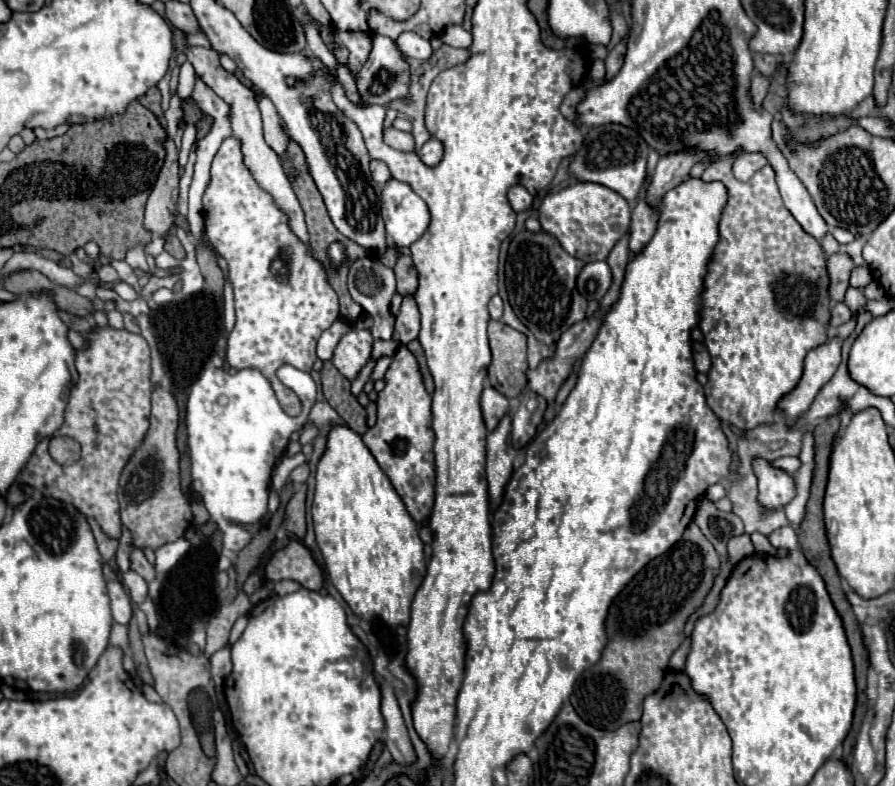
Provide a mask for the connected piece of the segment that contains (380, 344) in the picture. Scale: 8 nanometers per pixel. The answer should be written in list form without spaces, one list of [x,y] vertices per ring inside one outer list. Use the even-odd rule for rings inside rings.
[[[392,335],[392,339],[388,339],[388,341],[378,339],[378,341],[374,343],[374,349],[372,349],[372,359],[378,359],[378,357],[382,357],[382,355],[392,355],[398,345],[400,345],[400,341],[398,341],[396,335]]]

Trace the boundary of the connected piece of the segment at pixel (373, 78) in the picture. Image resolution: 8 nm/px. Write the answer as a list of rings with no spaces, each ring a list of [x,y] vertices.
[[[374,35],[374,43],[372,43],[372,51],[370,51],[370,59],[362,65],[362,71],[358,71],[358,75],[354,75],[356,87],[358,87],[358,95],[360,95],[360,107],[368,107],[368,105],[388,105],[390,101],[390,93],[394,93],[394,99],[400,99],[408,93],[408,81],[410,81],[410,67],[404,63],[402,53],[396,49],[394,41],[384,37],[384,35]]]

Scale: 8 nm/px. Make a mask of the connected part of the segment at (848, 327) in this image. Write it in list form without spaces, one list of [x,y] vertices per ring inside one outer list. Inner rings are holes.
[[[850,319],[846,325],[838,327],[836,337],[832,337],[826,345],[820,345],[810,351],[810,355],[806,357],[804,375],[802,375],[798,387],[792,393],[788,393],[786,397],[782,397],[782,401],[778,403],[782,415],[786,417],[788,423],[794,423],[810,407],[810,403],[818,395],[820,387],[836,373],[836,369],[840,365],[840,345],[852,333],[854,325],[856,325],[854,319]]]

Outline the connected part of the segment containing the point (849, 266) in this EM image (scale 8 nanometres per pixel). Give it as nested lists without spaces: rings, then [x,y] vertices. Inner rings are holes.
[[[836,253],[828,261],[828,273],[830,273],[830,297],[834,301],[842,301],[844,293],[848,289],[848,279],[854,269],[854,261],[846,253]]]

